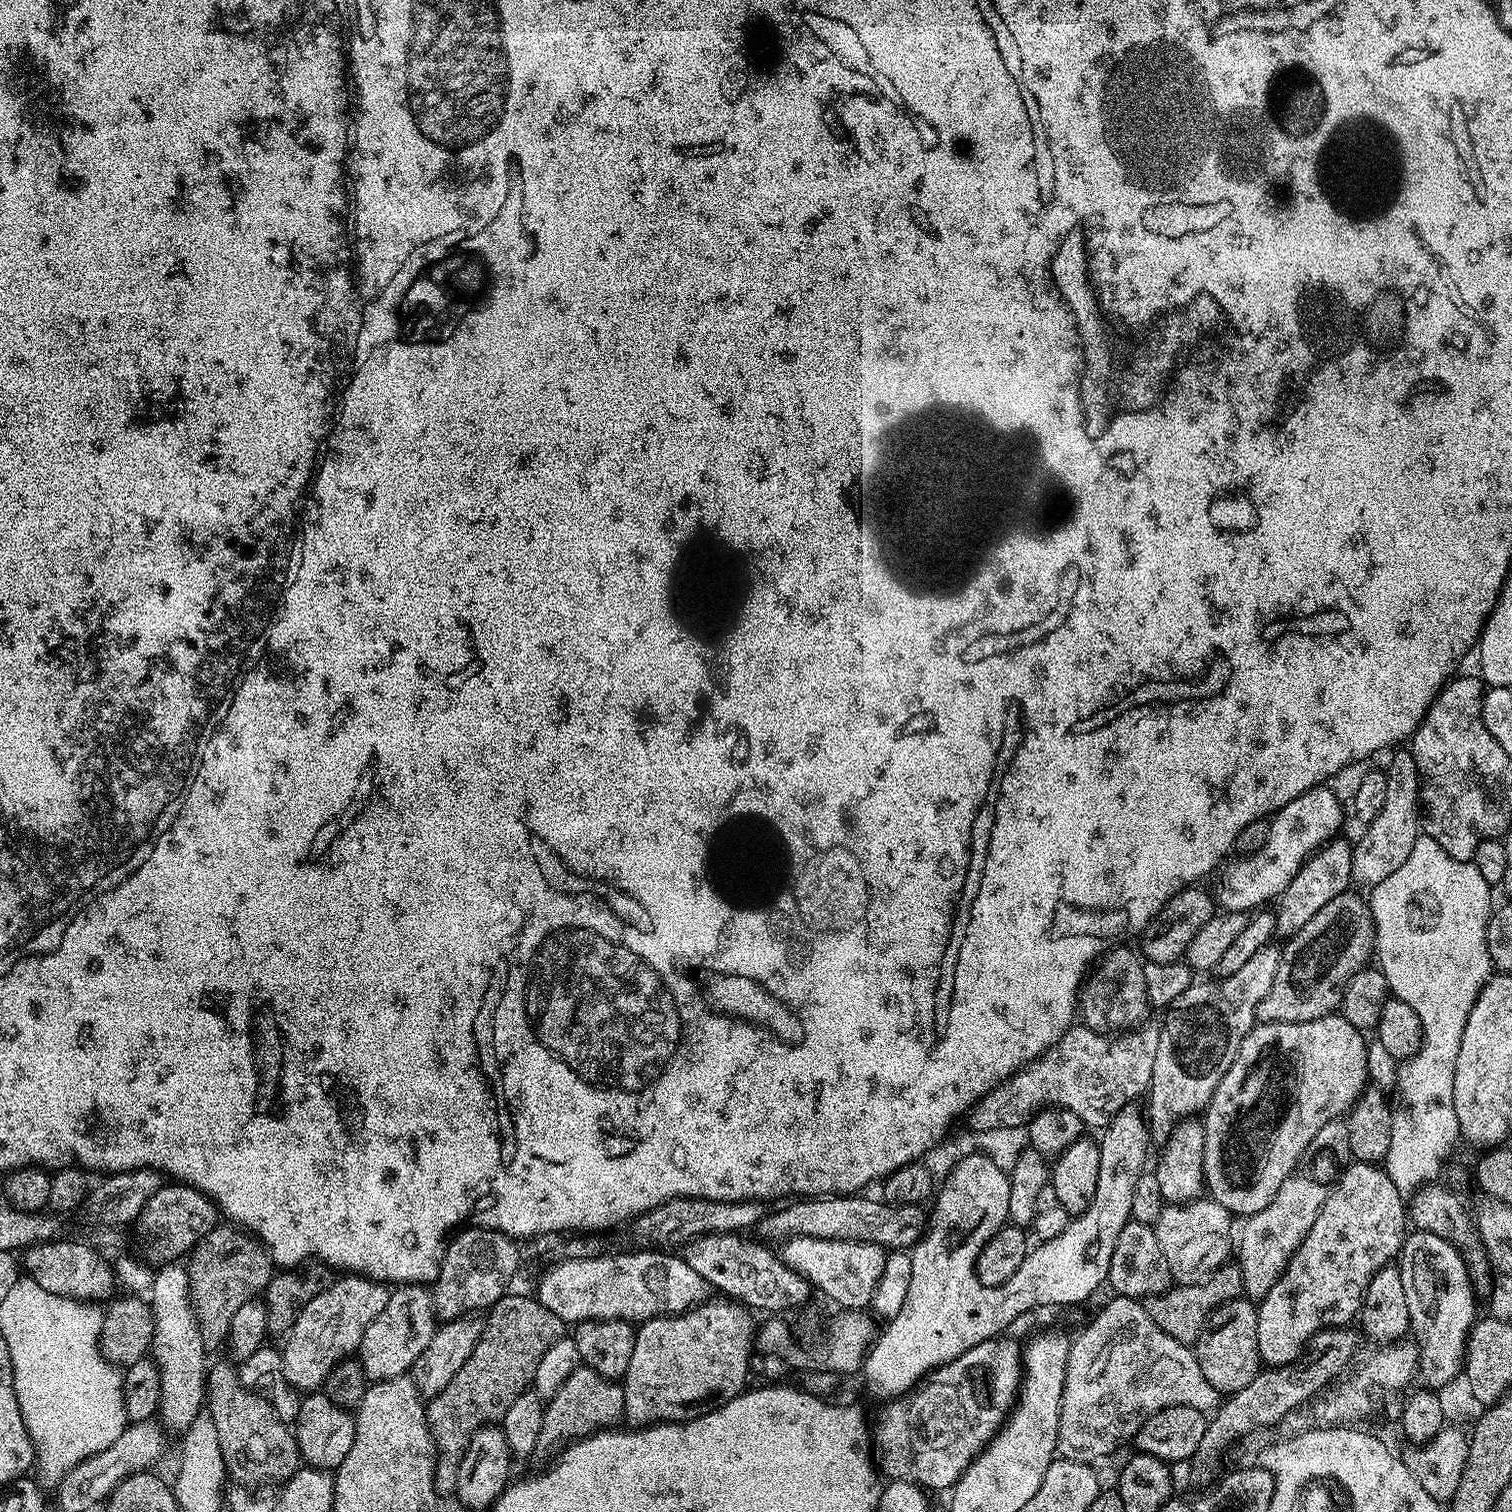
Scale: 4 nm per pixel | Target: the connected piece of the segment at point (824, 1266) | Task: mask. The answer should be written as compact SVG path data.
M792 1236L779 1245L778 1255L798 1274L802 1274L815 1289L825 1292L840 1310L864 1310L872 1303L883 1267L886 1266L885 1249L870 1242L849 1240L823 1240Z

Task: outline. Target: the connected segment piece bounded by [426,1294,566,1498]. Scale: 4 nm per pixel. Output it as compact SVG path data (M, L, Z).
M506 1294L484 1316L484 1329L470 1358L462 1362L462 1370L450 1378L450 1386L427 1401L428 1429L436 1447L434 1490L441 1498L456 1491L458 1466L470 1446L470 1438L479 1428L503 1421L506 1410L523 1392L532 1388L534 1370L542 1362L542 1354L565 1335L566 1325L558 1314L546 1310L539 1300L528 1296Z

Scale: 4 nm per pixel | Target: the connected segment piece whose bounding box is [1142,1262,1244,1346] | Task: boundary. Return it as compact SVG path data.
M1225 1262L1221 1268L1196 1284L1176 1284L1156 1296L1145 1296L1142 1300L1146 1314L1150 1314L1150 1322L1158 1326L1158 1330L1166 1330L1170 1338L1189 1346L1195 1345L1196 1339L1202 1334L1210 1314L1218 1306L1228 1300L1244 1296L1244 1283L1239 1267L1235 1263Z

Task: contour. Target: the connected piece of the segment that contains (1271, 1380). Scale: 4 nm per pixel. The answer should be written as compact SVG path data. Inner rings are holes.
M1352 1326L1324 1328L1312 1335L1304 1351L1300 1353L1300 1359L1292 1364L1265 1367L1250 1383L1242 1386L1242 1390L1231 1393L1215 1409L1214 1415L1208 1421L1206 1434L1202 1434L1198 1450L1194 1450L1190 1461L1193 1482L1200 1484L1199 1486L1211 1485L1217 1479L1216 1471L1220 1468L1224 1451L1235 1440L1240 1440L1251 1432L1260 1432L1271 1424L1279 1425L1284 1417L1321 1395L1353 1363L1352 1355L1360 1344L1359 1339L1361 1337L1357 1329Z

